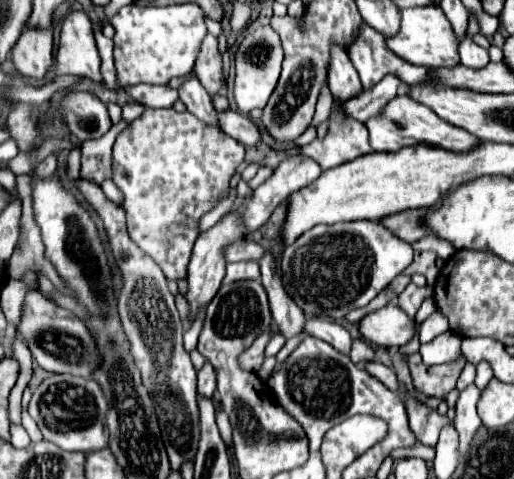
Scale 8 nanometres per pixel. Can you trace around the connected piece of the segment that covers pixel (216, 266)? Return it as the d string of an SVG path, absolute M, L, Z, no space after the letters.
M233 212L225 214L213 228L205 230L199 234L195 248L193 248L193 256L189 262L189 276L187 276L187 284L189 284L189 292L187 292L187 300L191 304L191 314L197 314L197 308L207 306L211 302L211 298L217 294L221 280L225 276L225 248L229 244L233 244L233 240L241 240L241 236L247 236L247 232L241 232L241 228L237 228L237 220L233 220Z

